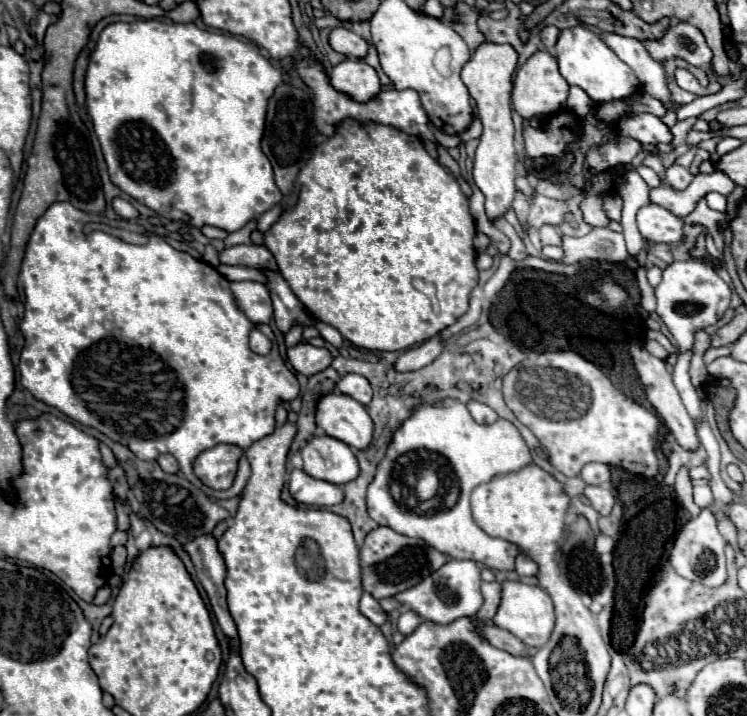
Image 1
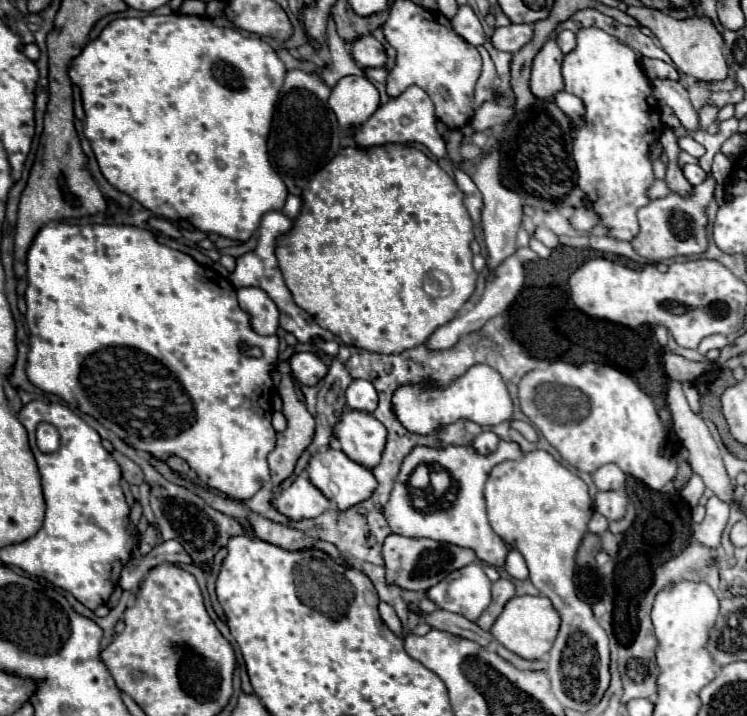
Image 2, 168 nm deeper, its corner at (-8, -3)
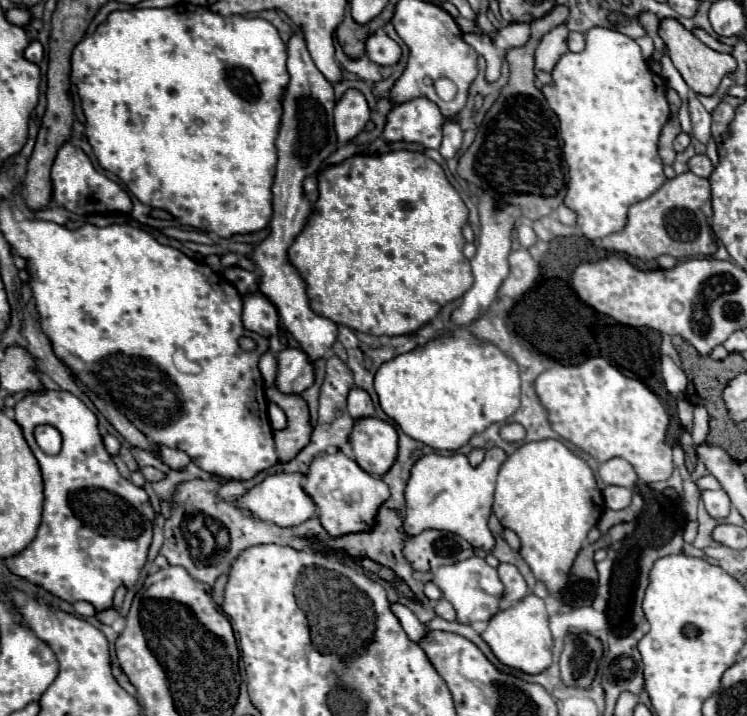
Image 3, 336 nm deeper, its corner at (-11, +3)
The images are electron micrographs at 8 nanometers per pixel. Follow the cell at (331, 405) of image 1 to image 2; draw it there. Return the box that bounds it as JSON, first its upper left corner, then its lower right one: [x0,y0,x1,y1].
[334,408,388,470]

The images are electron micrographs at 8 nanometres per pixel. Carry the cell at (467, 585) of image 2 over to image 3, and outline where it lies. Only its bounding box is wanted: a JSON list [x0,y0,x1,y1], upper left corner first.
[431,556,503,624]

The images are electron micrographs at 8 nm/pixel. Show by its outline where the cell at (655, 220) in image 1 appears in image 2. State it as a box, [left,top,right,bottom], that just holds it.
[632,174,714,262]

